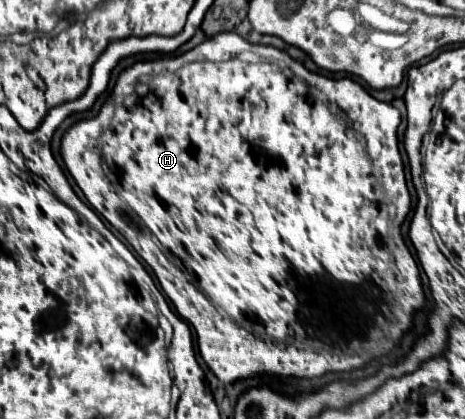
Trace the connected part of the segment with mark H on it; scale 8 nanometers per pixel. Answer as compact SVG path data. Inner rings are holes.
M225 33L225 35L217 35L217 39L207 39L207 41L203 41L203 43L201 43L201 45L197 45L197 47L195 47L195 49L191 49L191 51L187 51L187 53L183 53L183 55L181 55L181 57L177 57L177 56L170 56L170 57L165 57L165 59L161 59L161 58L156 58L156 59L153 59L153 60L144 60L144 61L139 61L139 62L136 62L136 63L135 63L135 64L134 64L134 65L132 65L132 66L131 66L131 67L129 67L129 68L127 68L127 69L126 69L126 70L127 70L127 71L123 71L123 72L122 72L122 73L121 73L121 74L120 74L120 76L119 76L119 79L118 79L118 81L117 81L117 82L137 82L137 83L139 83L139 82L138 82L138 80L139 80L139 79L140 79L140 77L142 77L142 79L143 79L143 80L146 80L146 79L147 79L147 78L151 78L151 77L153 77L153 74L154 74L154 76L155 76L155 77L153 77L153 79L151 79L151 83L149 83L149 93L147 93L147 95L145 95L145 97L139 97L139 95L131 95L131 97L127 97L127 99L125 99L125 103L123 103L123 97L125 97L125 93L121 93L121 89L119 89L119 87L117 87L117 93L115 93L115 95L113 95L113 97L111 97L111 101L109 101L109 103L105 103L105 109L103 109L103 111L101 111L101 115L99 115L99 117L95 117L95 119L85 119L85 121L79 121L79 123L77 123L77 125L73 125L73 127L71 127L71 129L69 129L69 131L67 131L67 133L65 133L65 135L63 135L63 139L61 139L61 155L63 155L63 161L65 161L65 167L67 167L67 169L69 169L69 173L71 173L71 175L73 175L73 179L75 179L75 183L77 183L77 185L79 185L79 187L81 187L81 191L83 191L83 195L85 195L85 199L87 199L87 201L89 201L89 205L91 205L91 207L93 207L93 209L95 209L95 211L97 211L97 213L99 213L99 215L101 215L101 217L103 217L103 219L107 219L107 223L111 223L111 227L113 227L113 229L117 229L117 231L119 231L119 233L121 233L121 235L123 235L123 237L125 237L125 239L127 239L127 243L129 243L129 245L131 245L131 247L133 247L133 249L135 249L135 251L137 251L137 255L139 255L139 257L141 257L141 259L145 259L145 261L147 261L147 265L149 265L149 267L151 267L151 269L153 269L153 273L155 273L155 277L157 277L157 281L159 281L159 285L161 285L161 289L163 289L163 291L165 291L165 295L167 295L167 297L169 297L169 299L171 299L171 301L173 301L173 305L175 305L175 309L177 309L177 313L179 313L179 315L181 315L181 317L183 317L183 319L185 319L185 321L187 321L187 323L191 323L191 325L193 325L193 329L195 329L195 333L197 333L197 345L199 345L199 353L201 353L201 357L203 357L203 359L205 359L205 363L207 363L207 365L209 365L209 369L211 369L211 371L213 371L213 373L215 373L215 375L217 375L217 377L219 377L219 381L223 381L223 383L233 383L233 381L237 381L237 379L242 379L242 378L249 378L249 377L258 377L258 376L261 376L261 375L263 375L263 374L272 374L272 375L276 375L276 376L278 376L278 377L281 377L281 378L289 378L289 377L291 377L291 375L293 375L293 377L297 377L297 378L307 378L307 379L311 379L311 378L312 378L312 379L313 379L313 378L319 378L319 377L321 377L321 376L324 376L324 375L326 375L326 374L327 374L327 373L341 373L341 372L351 372L351 371L352 371L352 370L353 370L353 368L357 368L357 369L358 369L358 368L361 368L361 367L365 367L365 366L366 366L366 365L367 365L367 364L368 364L368 362L371 362L371 361L373 361L373 360L374 360L374 359L376 359L376 358L381 358L381 357L383 357L383 356L387 356L387 355L388 355L388 354L389 354L389 353L390 353L390 352L391 352L391 351L392 351L392 350L394 350L394 349L395 349L395 346L396 346L396 345L397 345L397 343L398 343L398 342L399 342L399 341L400 341L400 339L401 339L401 337L402 337L402 335L403 335L403 334L401 334L401 333L405 333L405 332L406 332L406 331L407 331L407 330L408 330L408 329L409 329L409 328L410 328L410 327L411 327L411 325L412 325L412 315L413 315L413 312L414 312L414 311L415 311L415 309L419 309L419 307L423 307L423 303L425 303L425 297L423 297L423 289L421 289L421 281L419 281L419 269L417 269L417 263L415 263L415 259L413 259L413 255L411 255L411 253L409 253L409 249L407 249L407 245L405 245L405 243L403 243L403 237L401 237L401 231L399 231L399 227L401 227L401 223L403 223L403 219L405 219L405 215L407 215L407 211L409 211L409 203L411 203L411 199L409 199L409 191L407 191L407 183L405 183L405 173L403 173L403 161L401 161L401 155L399 155L399 147L397 147L397 127L399 127L399 123L401 123L401 115L399 115L399 111L397 111L397 109L395 109L395 107L393 107L393 105L389 105L389 103L381 103L381 101L377 101L377 99L373 99L373 97L371 97L371 95L369 95L369 93L367 93L367 91L365 91L365 89L363 89L363 87L361 87L361 85L359 85L359 83L355 83L355 81L351 81L351 79L349 79L349 78L344 78L344 79L339 79L339 80L333 80L333 79L329 79L329 78L327 78L327 77L321 77L321 75L319 75L319 74L316 74L316 73L313 73L313 72L311 72L311 71L309 71L309 70L308 70L308 69L307 69L307 68L306 68L306 67L303 67L303 63L301 63L301 62L300 62L300 61L297 61L297 60L295 60L295 59L293 59L293 58L291 58L291 57L290 57L290 56L289 56L289 55L288 55L288 54L287 54L287 53L286 53L286 52L285 52L285 51L282 51L282 50L279 50L279 49L277 49L277 48L275 48L275 47L272 47L272 46L265 46L265 45L255 45L255 44L251 44L251 43L247 43L247 41L246 41L246 40L245 40L245 39L241 39L241 37L239 37L239 35L229 35L229 33ZM323 101L325 101L325 103L327 103L327 105L329 105L329 103L335 103L335 105L337 105L337 107L339 107L339 111L343 111L343 113L341 113L341 115L347 115L347 119L349 119L349 121L351 121L351 123L347 123L347 121L341 121L341 119L339 119L339 115L331 115L331 109L329 109L329 107L327 107L327 105L325 105L325 103L323 103ZM384 187L385 187L385 191L387 191L387 195L389 195L389 199L391 199L391 201L393 201L393 203L395 203L395 207L397 207L397 211L395 211L395 213L397 213L397 219L395 219L395 217L393 217L393 221L391 221L391 224L390 224L390 223L389 223L389 225L387 225L387 235L383 235L383 237L381 237L381 239L379 239L379 233L377 233L377 229L378 229L378 227L379 227L379 225L383 225L383 215L369 215L369 219L367 219L367 221L365 221L365 219L359 219L359 217L353 217L353 201L359 201L359 197L357 197L357 199L353 199L353 193L359 193L359 195L361 195L361 201L363 201L363 199L367 199L367 201L377 201L377 196L384 196ZM363 239L365 239L365 241L367 241L367 261L359 261L359 259L357 259L357 255L359 255L359 253L365 253L365 251L361 251L361 247L353 247L353 251L351 251L351 245L359 245L359 241L363 241ZM291 333L293 333L293 343L289 343L289 339L287 339L287 335L291 335ZM307 339L313 339L313 347L305 347L305 343L307 343Z

